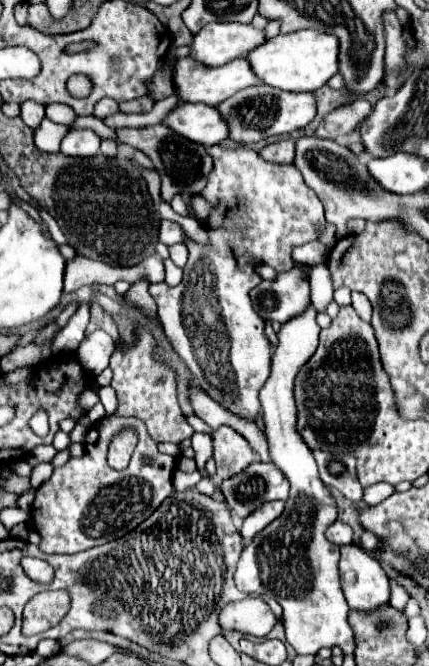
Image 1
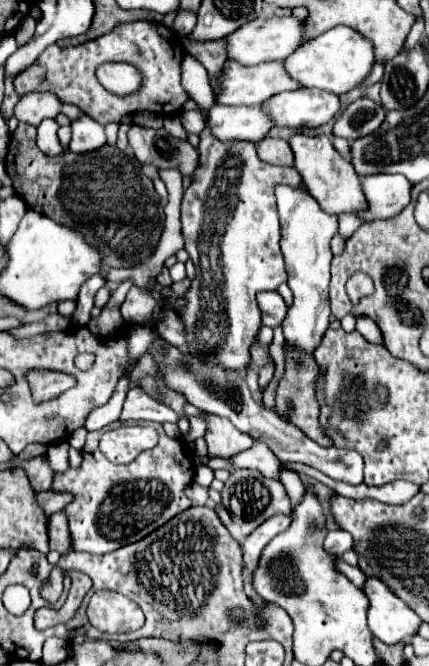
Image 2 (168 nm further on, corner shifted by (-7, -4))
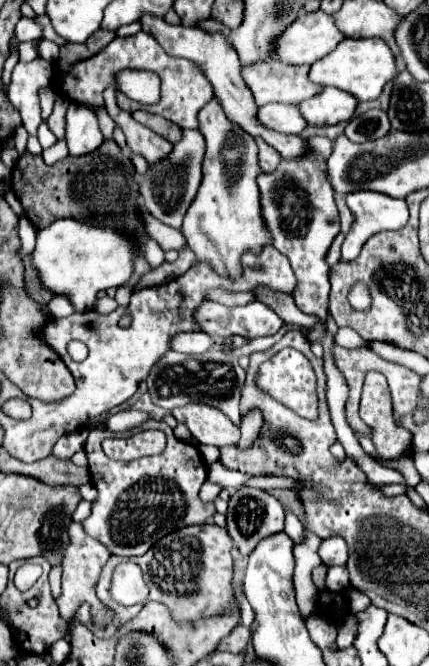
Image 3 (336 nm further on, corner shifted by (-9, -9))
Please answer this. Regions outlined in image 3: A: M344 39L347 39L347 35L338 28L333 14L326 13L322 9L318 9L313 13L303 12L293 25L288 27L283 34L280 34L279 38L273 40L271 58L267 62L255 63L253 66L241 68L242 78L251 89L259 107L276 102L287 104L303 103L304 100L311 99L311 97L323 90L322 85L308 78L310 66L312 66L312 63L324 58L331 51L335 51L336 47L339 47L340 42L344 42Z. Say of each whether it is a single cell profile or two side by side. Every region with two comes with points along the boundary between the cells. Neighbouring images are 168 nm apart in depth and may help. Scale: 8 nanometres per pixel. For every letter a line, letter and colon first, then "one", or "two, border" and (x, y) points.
A: two, border (271, 58), (274, 57), (288, 63), (311, 65)

